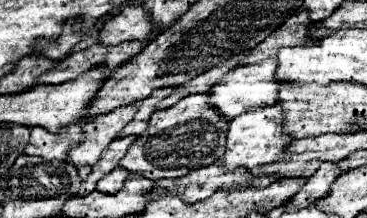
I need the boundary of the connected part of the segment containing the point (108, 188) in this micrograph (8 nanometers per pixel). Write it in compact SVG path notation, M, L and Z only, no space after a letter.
M116 168L116 170L112 170L110 174L106 174L102 180L98 180L96 190L104 192L104 194L114 194L114 192L118 192L118 190L122 188L122 182L124 182L128 176L130 176L128 170Z

